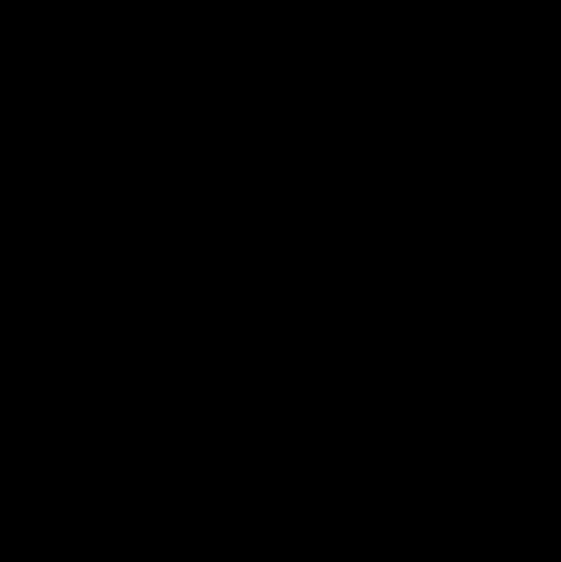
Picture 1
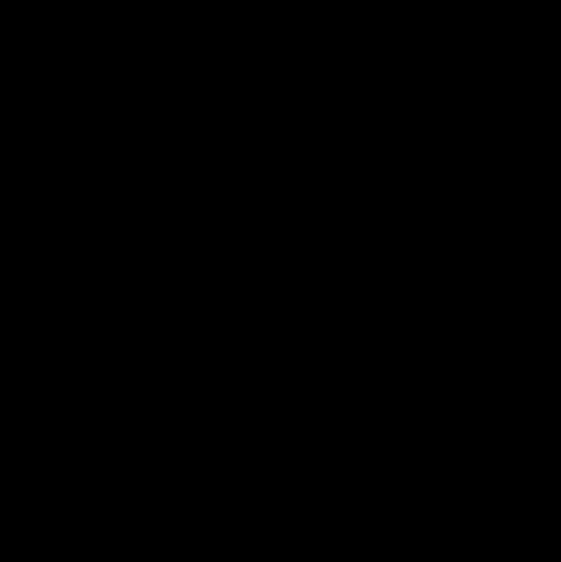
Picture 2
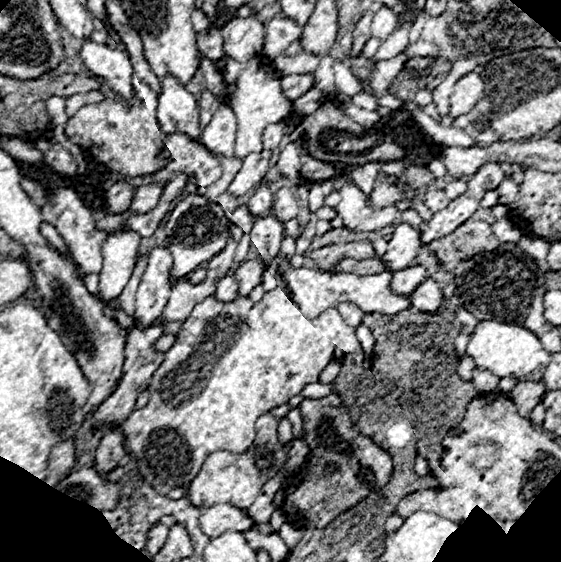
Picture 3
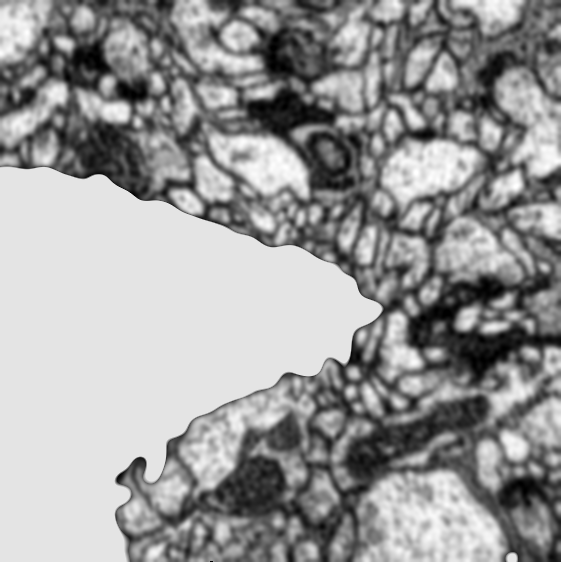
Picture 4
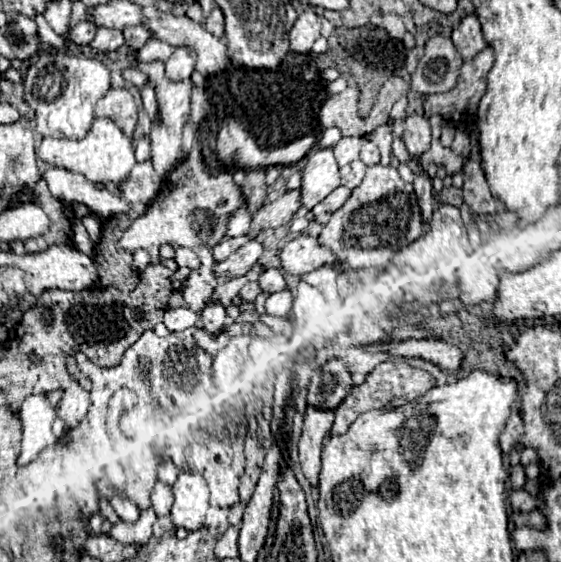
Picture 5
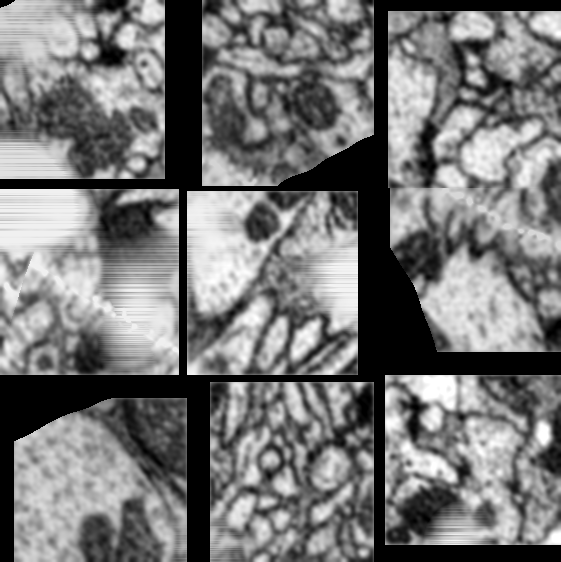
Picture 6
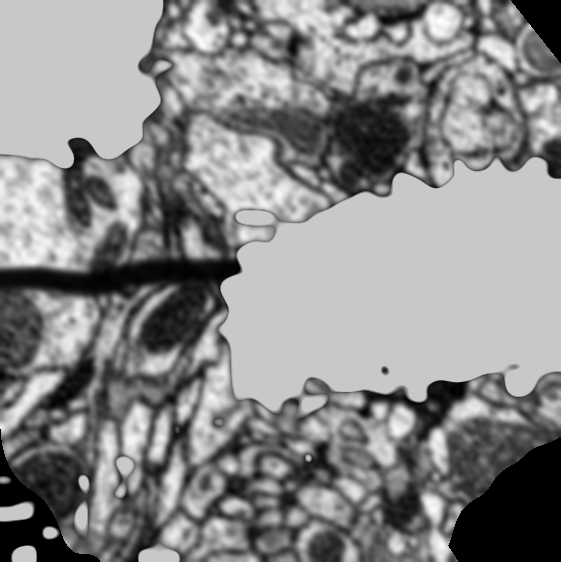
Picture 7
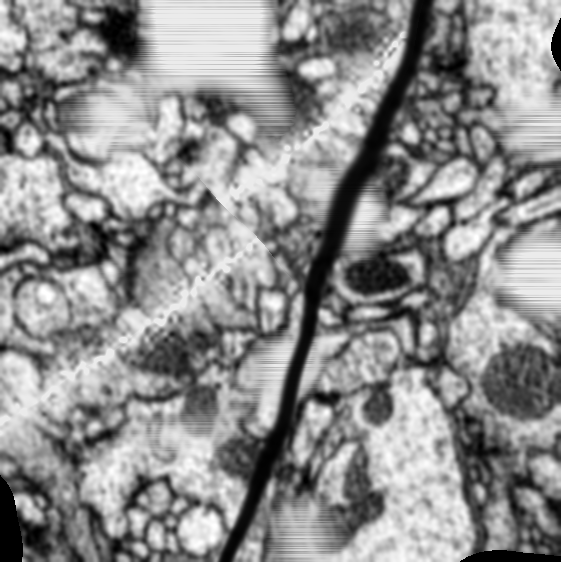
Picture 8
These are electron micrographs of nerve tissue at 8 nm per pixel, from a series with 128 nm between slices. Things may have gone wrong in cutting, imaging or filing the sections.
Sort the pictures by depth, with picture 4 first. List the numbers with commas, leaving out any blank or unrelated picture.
4, 3, 7, 8, 5, 6

